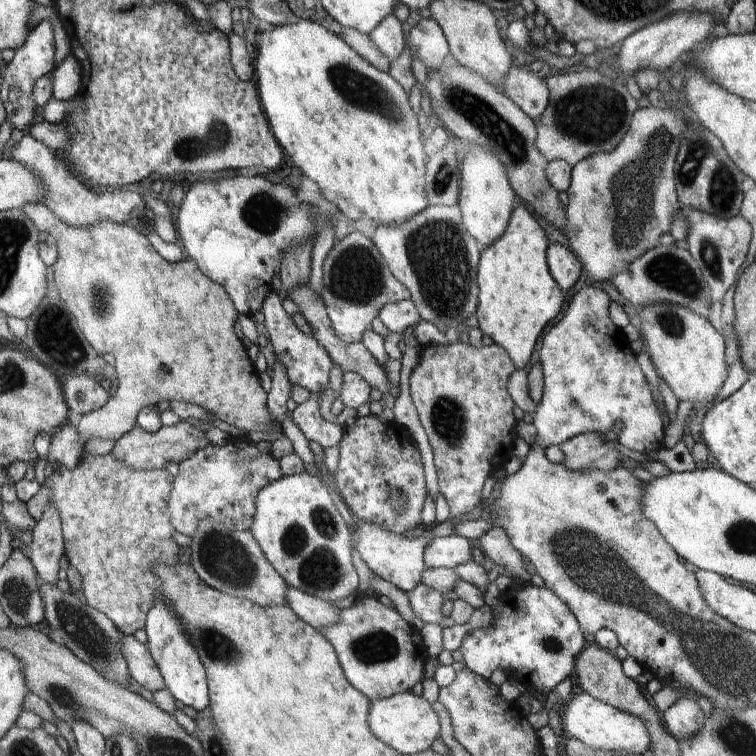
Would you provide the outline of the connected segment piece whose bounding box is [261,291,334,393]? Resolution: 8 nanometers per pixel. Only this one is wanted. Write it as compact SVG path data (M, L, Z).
M272 291L271 296L264 302L261 311L266 317L263 324L270 333L269 339L272 341L274 354L286 368L286 374L290 378L291 385L298 384L310 392L324 393L329 386L330 370L334 362L328 356L326 348L321 346L314 336L308 336L296 327L293 318L285 312L282 303L280 296Z

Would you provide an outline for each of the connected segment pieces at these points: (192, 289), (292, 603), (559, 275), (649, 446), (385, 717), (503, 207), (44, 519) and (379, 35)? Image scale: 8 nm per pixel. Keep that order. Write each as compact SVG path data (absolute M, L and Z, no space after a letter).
M30 202L24 208L20 208L28 219L34 224L35 229L39 232L46 232L56 240L56 248L58 250L58 260L54 266L54 279L56 281L56 288L62 296L62 300L66 302L68 310L72 312L72 316L78 320L78 326L82 328L86 340L90 342L90 346L96 350L97 354L102 357L106 353L114 355L116 362L114 362L114 369L117 373L118 392L115 396L108 400L105 406L99 410L88 412L80 418L78 426L76 426L76 434L80 437L80 442L86 444L88 440L101 438L102 440L119 440L124 434L128 434L132 428L137 426L137 415L142 408L152 407L157 409L160 400L167 400L170 402L186 402L201 406L206 411L213 412L219 420L228 423L231 426L236 426L243 432L244 437L247 437L251 432L267 432L270 434L283 433L280 424L276 424L276 420L270 416L268 410L268 393L260 386L259 376L254 364L248 357L247 350L243 346L243 342L238 340L234 326L237 322L238 314L234 304L230 301L228 294L224 291L222 286L215 284L209 280L200 270L198 266L191 260L185 259L181 262L165 262L164 258L149 245L146 237L136 232L136 228L128 225L117 224L112 220L102 220L98 224L88 224L88 226L71 226L65 224L62 220L58 220L50 210L42 203Z
M286 584L286 603L303 622L310 624L315 630L326 628L328 624L336 624L338 620L338 604L332 604L311 596Z
M550 244L547 249L547 264L551 276L563 292L572 288L582 274L582 263L575 252L563 244Z
M584 286L570 300L570 306L564 314L564 319L550 328L550 332L542 338L539 364L542 366L543 372L543 394L540 404L534 410L534 416L532 416L534 419L532 424L536 428L536 440L538 440L536 444L532 444L532 448L542 446L546 449L582 434L590 432L608 434L613 430L618 432L617 442L628 450L646 455L664 447L666 428L663 426L658 408L651 398L650 386L636 362L636 356L630 350L626 338L612 338L612 336L598 334L598 330L608 330L614 326L608 316L611 303L610 296L599 286Z
M412 691L372 700L368 710L368 728L378 740L402 755L416 755L429 750L440 735L436 712L424 697L416 696Z
M468 146L462 162L459 181L459 200L457 206L463 219L464 228L471 238L474 238L479 246L488 248L506 232L513 208L519 199L512 191L504 166L500 160L488 152L486 148Z
M48 504L44 514L32 530L33 540L27 546L26 554L40 581L57 584L58 572L63 562L64 540L63 529L58 510Z
M390 14L368 35L370 42L388 58L390 63L396 61L404 52L405 36L402 22Z

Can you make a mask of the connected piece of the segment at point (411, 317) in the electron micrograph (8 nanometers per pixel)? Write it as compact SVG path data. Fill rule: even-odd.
M410 299L384 304L384 308L380 308L377 318L386 326L390 334L405 335L421 322L416 306Z

